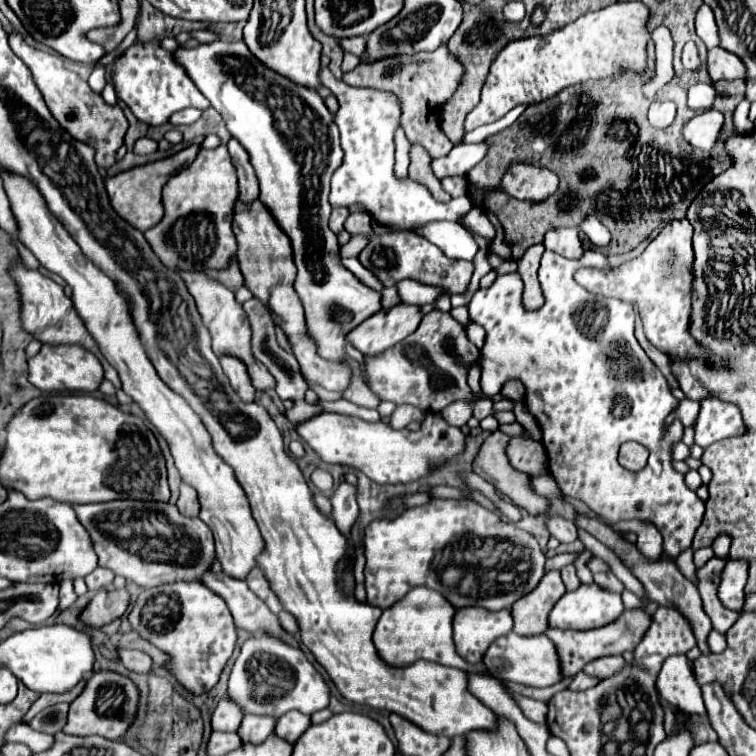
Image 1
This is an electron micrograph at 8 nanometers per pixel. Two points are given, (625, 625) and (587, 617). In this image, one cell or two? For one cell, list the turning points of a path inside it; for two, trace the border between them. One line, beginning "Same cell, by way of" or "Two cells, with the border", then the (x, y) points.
Two cells, with the border (563, 630), (584, 631), (601, 628), (606, 624), (614, 623), (614, 620), (617, 620), (618, 616), (621, 616), (625, 610)

